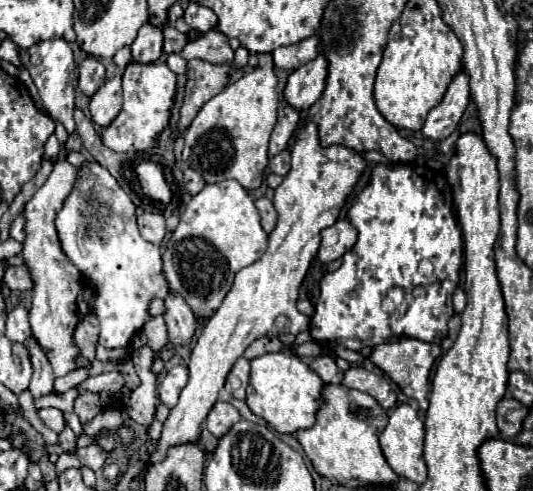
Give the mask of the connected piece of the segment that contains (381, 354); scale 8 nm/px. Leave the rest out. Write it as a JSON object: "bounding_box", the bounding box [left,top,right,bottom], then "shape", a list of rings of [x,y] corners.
{"bounding_box":[370,337,440,413],"shape":[[[394,337],[394,339],[388,339],[386,343],[374,345],[370,353],[370,361],[376,367],[380,367],[394,383],[398,383],[398,387],[406,397],[416,399],[420,405],[420,411],[424,413],[428,409],[428,375],[438,355],[440,355],[440,345],[426,343],[420,339],[410,339],[410,337]]]}

